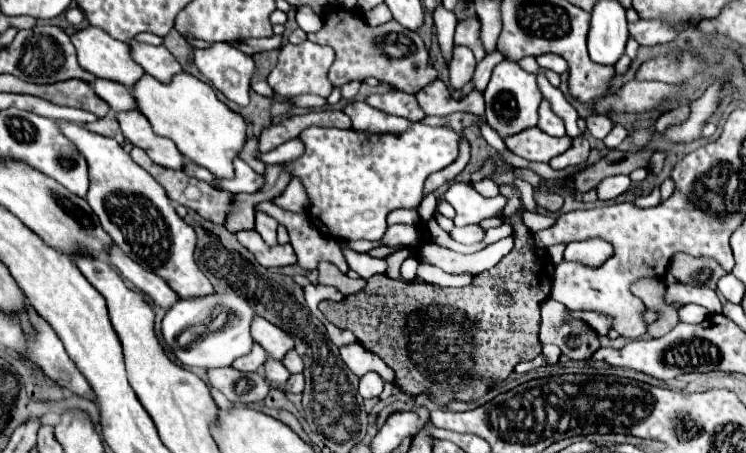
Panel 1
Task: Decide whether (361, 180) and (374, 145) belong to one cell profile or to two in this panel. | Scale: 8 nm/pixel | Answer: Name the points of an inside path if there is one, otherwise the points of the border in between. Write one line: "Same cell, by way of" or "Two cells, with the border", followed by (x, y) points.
Same cell, by way of (362, 171)

